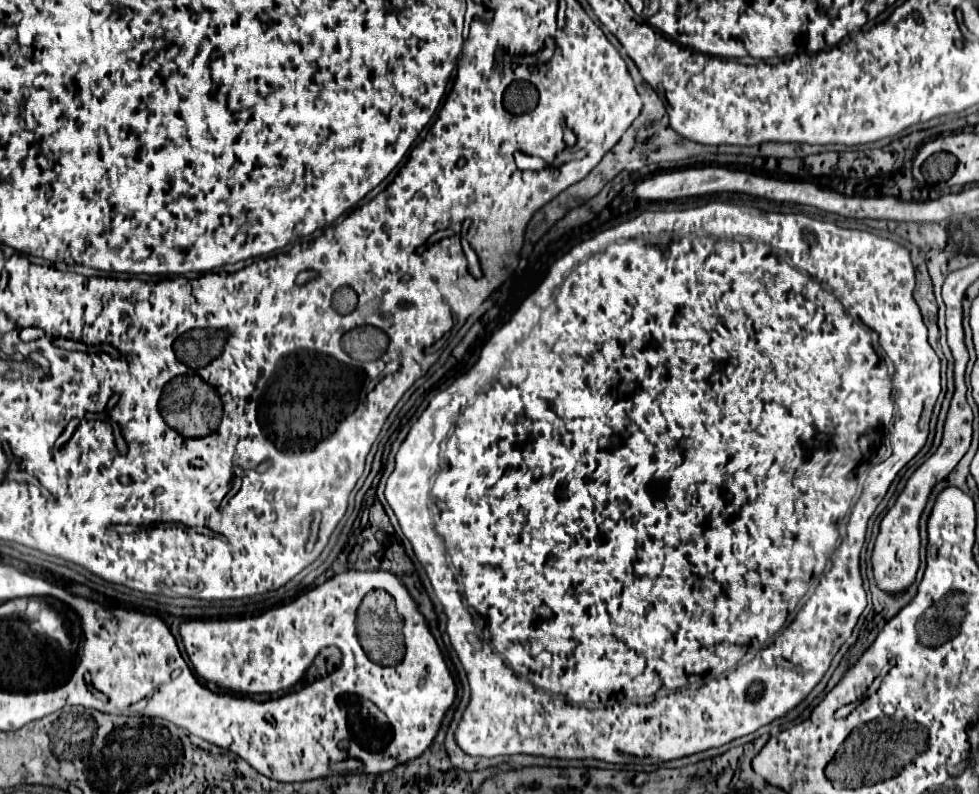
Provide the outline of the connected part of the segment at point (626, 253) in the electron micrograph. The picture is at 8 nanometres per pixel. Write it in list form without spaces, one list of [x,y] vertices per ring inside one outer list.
[[[720,200],[685,210],[644,211],[637,217],[579,243],[550,267],[542,283],[522,301],[511,319],[491,335],[473,367],[433,397],[429,407],[423,411],[423,415],[417,419],[407,439],[403,441],[395,457],[397,459],[395,471],[391,473],[385,489],[385,497],[391,509],[395,511],[399,525],[405,523],[401,527],[405,537],[411,541],[417,559],[425,567],[435,587],[435,593],[445,607],[445,613],[449,617],[447,633],[469,677],[471,701],[455,733],[459,747],[467,755],[497,757],[497,755],[525,753],[549,759],[551,757],[599,759],[607,763],[617,763],[617,753],[623,753],[635,757],[653,757],[657,761],[671,761],[699,751],[707,751],[711,747],[721,747],[737,737],[749,735],[759,727],[769,725],[773,719],[789,713],[811,693],[811,689],[821,681],[821,677],[829,669],[831,659],[837,655],[841,645],[851,637],[853,627],[857,625],[857,619],[867,605],[859,573],[859,553],[865,541],[867,521],[877,509],[877,505],[883,501],[895,475],[923,449],[929,435],[928,423],[941,393],[940,359],[927,341],[927,327],[915,303],[914,289],[915,269],[911,265],[909,251],[897,245],[895,241],[875,237],[865,231],[841,229],[833,223],[809,219],[797,213],[785,215],[785,213],[766,212],[752,205]]]

